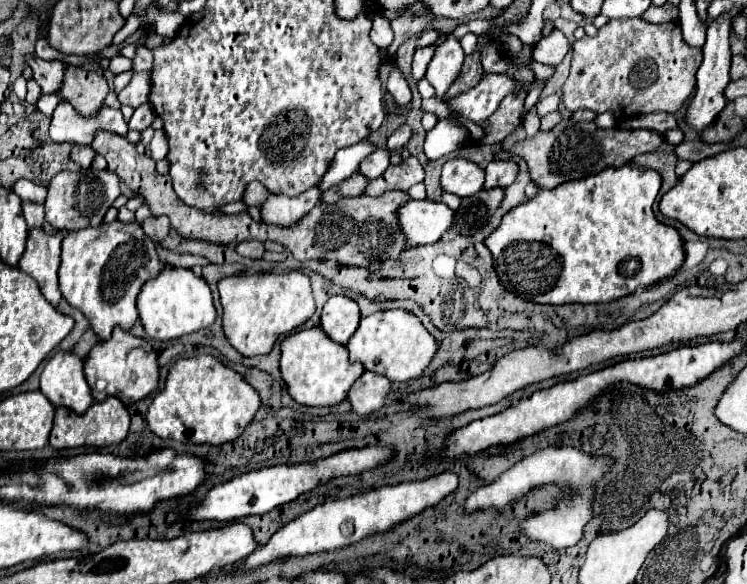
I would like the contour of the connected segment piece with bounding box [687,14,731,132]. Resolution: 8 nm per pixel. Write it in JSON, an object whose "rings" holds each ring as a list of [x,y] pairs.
{"rings":[[[723,14],[721,18],[711,20],[709,28],[707,28],[707,42],[703,46],[703,64],[697,70],[697,88],[695,88],[695,96],[693,96],[693,102],[687,112],[687,122],[697,132],[701,132],[707,124],[711,124],[711,120],[715,120],[715,116],[727,104],[723,92],[725,92],[727,84],[731,82],[731,78],[729,78],[729,62],[731,62],[729,30],[731,30],[731,14]]]}

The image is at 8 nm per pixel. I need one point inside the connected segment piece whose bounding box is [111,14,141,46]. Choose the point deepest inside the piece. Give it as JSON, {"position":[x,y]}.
{"position":[132,24]}

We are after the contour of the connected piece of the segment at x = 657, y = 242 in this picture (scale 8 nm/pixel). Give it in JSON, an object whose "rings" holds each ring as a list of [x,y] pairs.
{"rings":[[[623,166],[623,168],[607,168],[595,176],[587,176],[583,180],[577,182],[567,182],[561,184],[559,188],[553,190],[539,190],[539,194],[533,200],[527,200],[525,204],[519,204],[517,208],[513,208],[511,212],[507,212],[501,220],[501,226],[485,240],[487,248],[493,254],[493,264],[495,264],[495,272],[499,274],[501,284],[511,290],[513,294],[517,294],[523,300],[529,302],[537,302],[537,304],[569,304],[569,302],[579,302],[579,304],[597,304],[597,302],[611,302],[623,296],[629,296],[637,286],[653,286],[655,282],[663,280],[663,278],[671,278],[677,274],[677,270],[683,266],[685,262],[685,250],[683,250],[683,242],[681,236],[675,228],[661,224],[655,214],[653,214],[653,202],[659,194],[661,188],[661,176],[659,172],[651,170],[651,168],[631,168],[631,166]]]}

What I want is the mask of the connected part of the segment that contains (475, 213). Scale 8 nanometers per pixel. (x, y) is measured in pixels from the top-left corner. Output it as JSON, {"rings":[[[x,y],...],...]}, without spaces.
{"rings":[[[503,188],[481,190],[475,196],[463,198],[461,208],[455,212],[455,224],[453,226],[463,236],[471,236],[471,234],[479,232],[481,226],[489,224],[489,220],[493,218],[495,210],[503,202],[503,198],[505,198],[505,190]]]}

